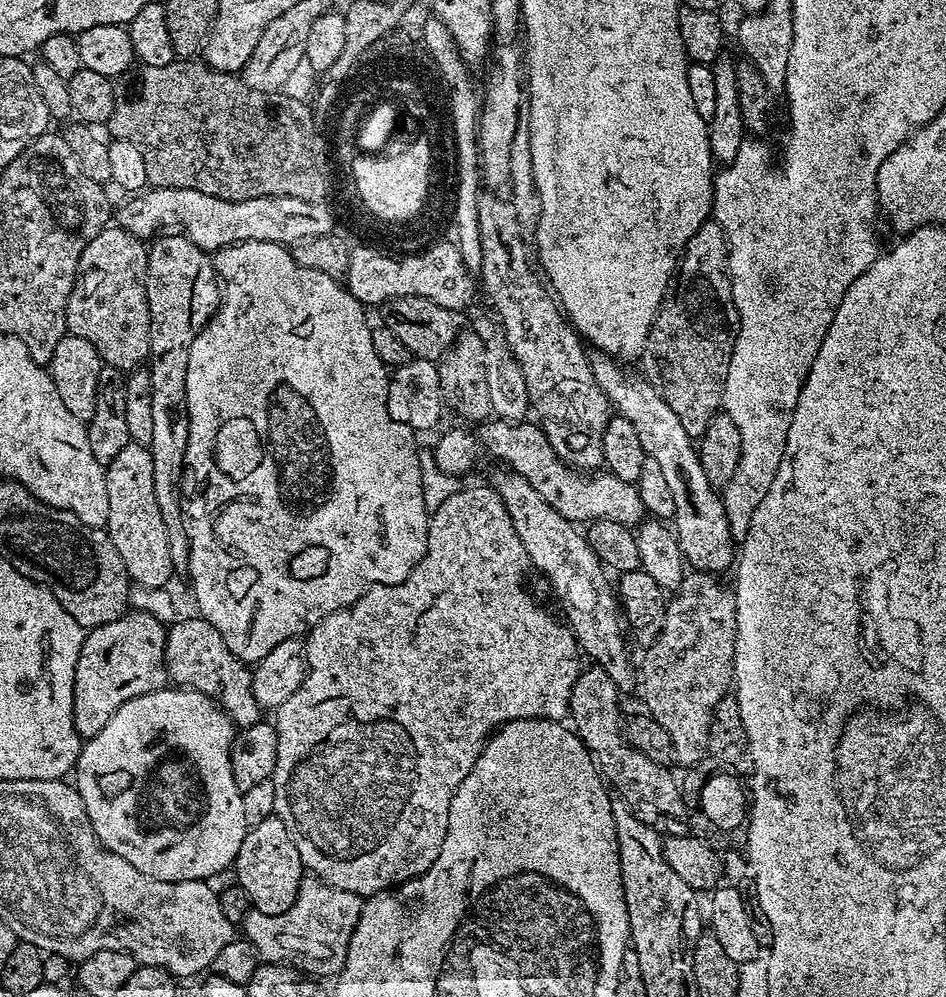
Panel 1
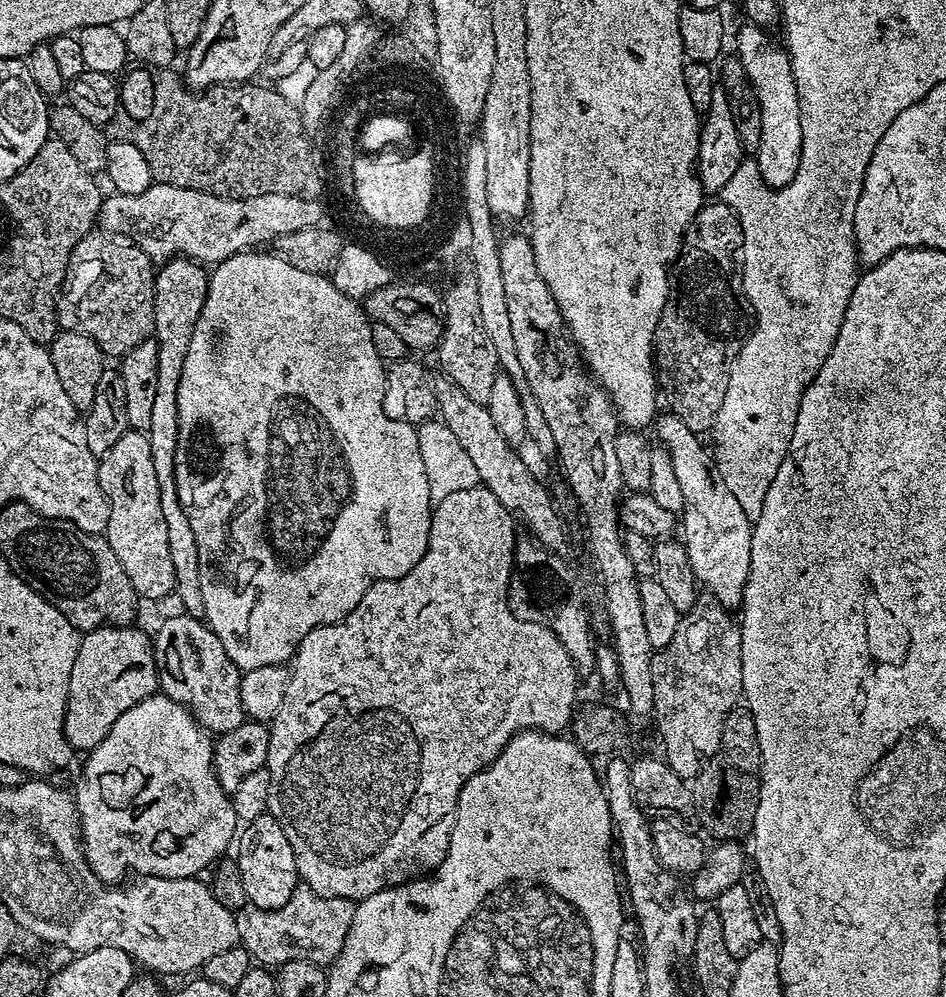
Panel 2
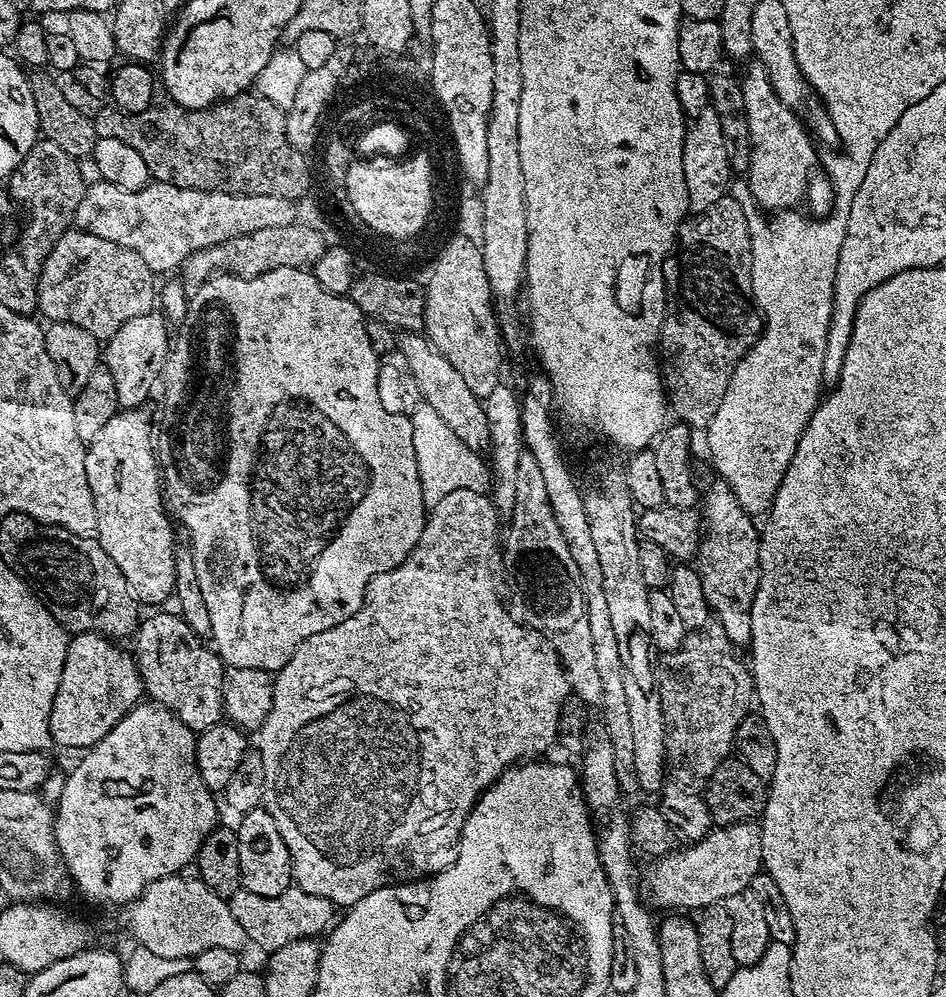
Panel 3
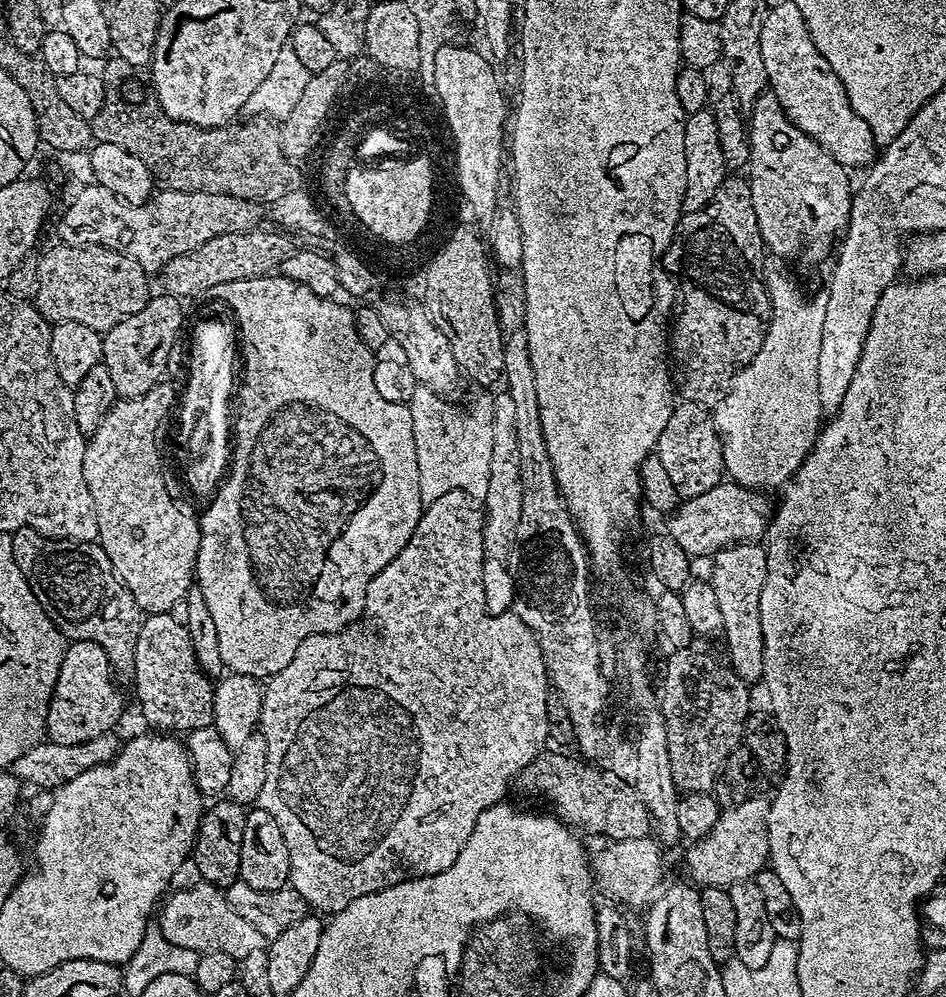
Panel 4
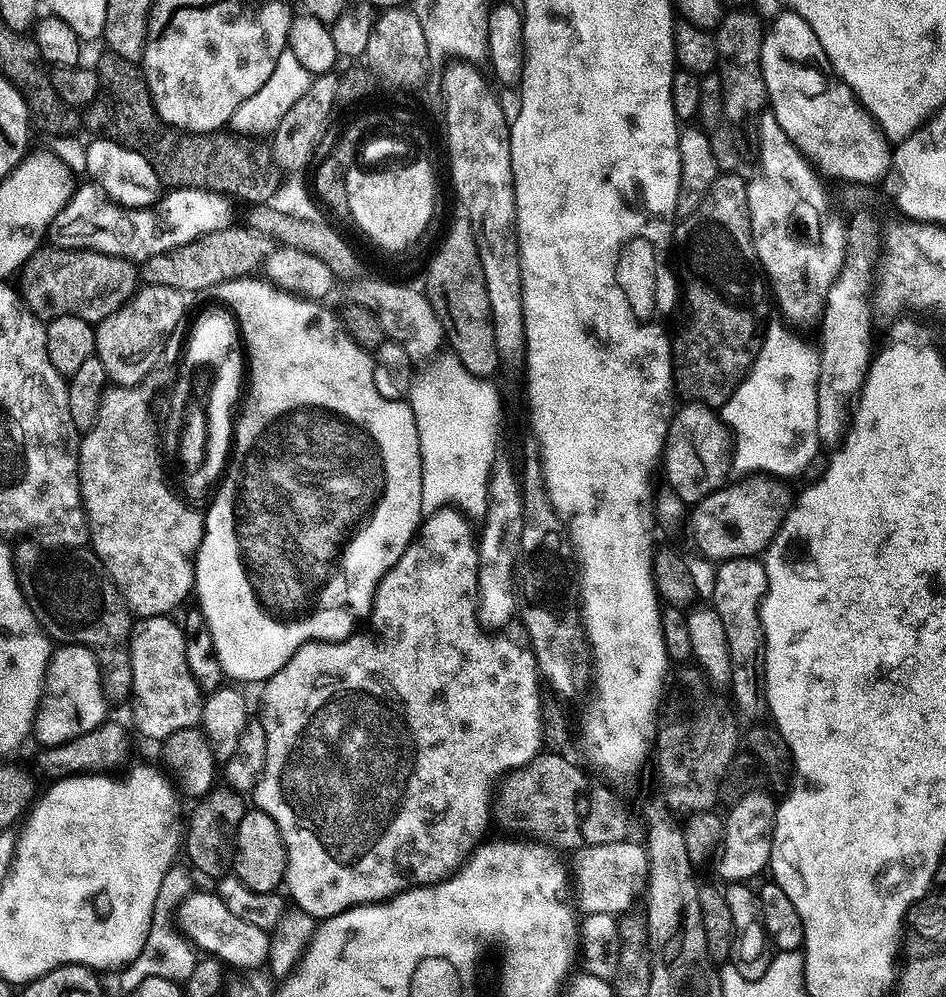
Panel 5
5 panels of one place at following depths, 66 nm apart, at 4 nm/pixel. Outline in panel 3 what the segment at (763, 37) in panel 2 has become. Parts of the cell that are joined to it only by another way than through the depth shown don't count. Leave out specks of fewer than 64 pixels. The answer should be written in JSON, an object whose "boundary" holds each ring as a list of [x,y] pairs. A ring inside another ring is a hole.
{"boundary":[[[760,62],[749,63],[748,73],[742,76],[744,109],[748,119],[750,134],[750,162],[746,173],[746,183],[761,209],[792,210],[805,196],[813,213],[828,214],[834,208],[832,181],[827,171],[816,165],[816,148],[808,137],[802,121],[796,117],[797,109],[784,104],[778,96],[768,71]]]}

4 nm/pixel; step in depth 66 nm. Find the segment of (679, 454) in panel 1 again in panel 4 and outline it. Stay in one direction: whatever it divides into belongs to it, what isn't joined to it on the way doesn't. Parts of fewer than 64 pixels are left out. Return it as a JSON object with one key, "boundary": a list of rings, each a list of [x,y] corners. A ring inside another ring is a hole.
{"boundary":[[[759,543],[740,544],[717,552],[712,564],[710,583],[718,610],[722,614],[722,641],[728,647],[728,660],[740,680],[764,679],[764,639],[762,638],[762,614],[760,599],[766,582],[767,551]]]}

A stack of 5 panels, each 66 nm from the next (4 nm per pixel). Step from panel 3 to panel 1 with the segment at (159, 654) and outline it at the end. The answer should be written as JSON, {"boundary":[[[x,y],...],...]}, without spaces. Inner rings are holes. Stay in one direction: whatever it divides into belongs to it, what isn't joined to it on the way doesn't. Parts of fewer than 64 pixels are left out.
{"boundary":[[[203,618],[178,621],[167,629],[164,665],[173,685],[209,696],[232,719],[237,729],[261,723],[262,709],[254,702],[252,668],[245,661],[230,654],[230,646],[222,642],[222,634]]]}

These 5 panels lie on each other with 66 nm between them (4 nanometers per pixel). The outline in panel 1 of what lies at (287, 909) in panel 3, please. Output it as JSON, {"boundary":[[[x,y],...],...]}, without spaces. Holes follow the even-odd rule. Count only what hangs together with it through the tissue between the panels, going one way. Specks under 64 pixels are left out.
{"boundary":[[[308,874],[305,875],[304,881],[298,886],[298,898],[294,898],[294,906],[290,906],[290,910],[286,910],[286,914],[262,914],[255,910],[249,910],[245,914],[242,923],[243,939],[249,940],[254,946],[257,957],[266,964],[286,964],[289,968],[295,968],[303,972],[309,972],[312,976],[329,976],[335,977],[342,970],[342,966],[346,962],[346,954],[350,950],[350,938],[354,938],[354,926],[358,926],[358,918],[364,909],[364,900],[358,894],[354,894],[350,890],[338,890],[334,886],[330,886],[325,880],[317,880],[315,876]]]}

